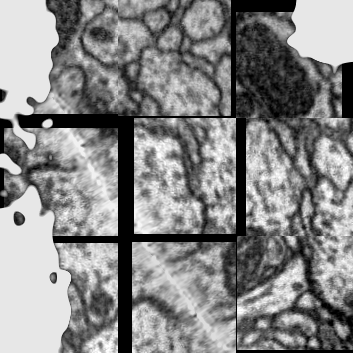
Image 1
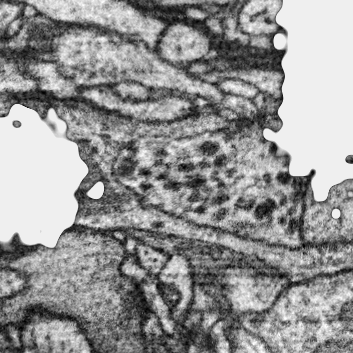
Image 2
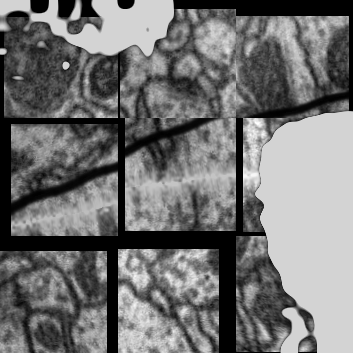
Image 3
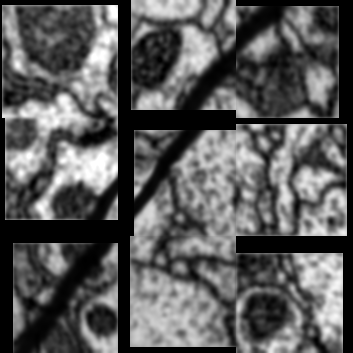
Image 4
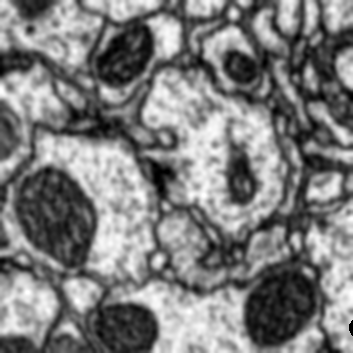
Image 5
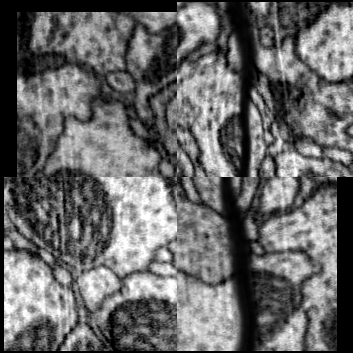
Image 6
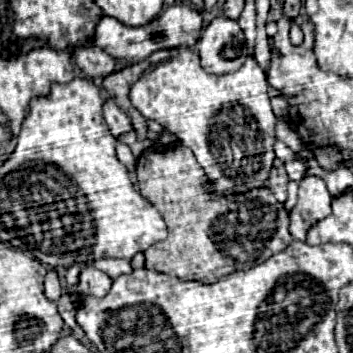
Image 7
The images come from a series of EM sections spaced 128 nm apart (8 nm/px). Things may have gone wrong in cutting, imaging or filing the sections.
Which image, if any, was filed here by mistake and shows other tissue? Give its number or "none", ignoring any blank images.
2

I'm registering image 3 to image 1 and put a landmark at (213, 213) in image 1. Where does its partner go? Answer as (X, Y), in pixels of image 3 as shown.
(207, 203)

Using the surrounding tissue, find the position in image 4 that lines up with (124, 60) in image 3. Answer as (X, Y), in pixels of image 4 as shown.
(160, 49)

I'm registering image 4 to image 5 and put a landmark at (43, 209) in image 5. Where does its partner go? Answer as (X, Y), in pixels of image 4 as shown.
(62, 211)

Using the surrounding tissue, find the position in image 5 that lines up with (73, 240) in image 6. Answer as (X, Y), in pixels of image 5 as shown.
(60, 244)

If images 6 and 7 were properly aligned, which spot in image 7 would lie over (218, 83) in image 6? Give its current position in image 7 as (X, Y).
(202, 84)

